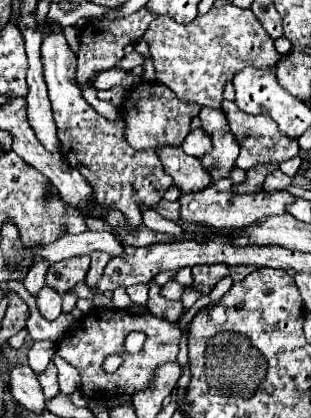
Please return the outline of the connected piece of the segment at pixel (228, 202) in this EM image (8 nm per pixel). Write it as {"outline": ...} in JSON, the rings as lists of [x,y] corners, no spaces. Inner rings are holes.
{"outline":[[[223,179],[213,187],[205,187],[197,193],[183,193],[179,197],[179,219],[185,223],[195,223],[195,225],[205,225],[215,231],[233,231],[233,229],[243,229],[263,217],[271,215],[281,215],[285,213],[285,205],[289,201],[295,201],[293,195],[281,191],[281,193],[267,193],[267,191],[255,191],[255,193],[245,193],[239,195],[233,191],[231,179]]]}

